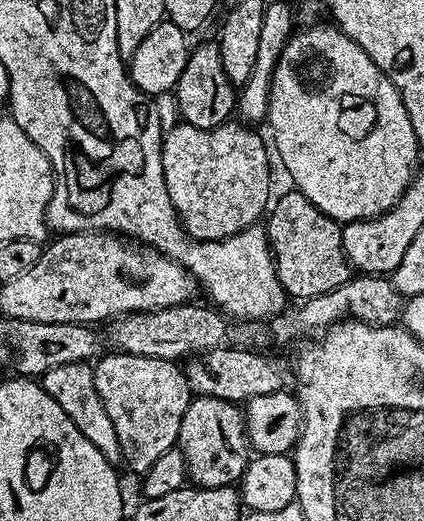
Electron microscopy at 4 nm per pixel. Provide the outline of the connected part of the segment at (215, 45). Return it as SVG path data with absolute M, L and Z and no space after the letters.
M219 41L200 42L188 51L186 68L182 68L182 76L178 76L176 89L176 106L180 109L180 118L189 122L194 128L218 128L233 117L238 106L237 87L226 76L226 68L222 68L222 52Z

